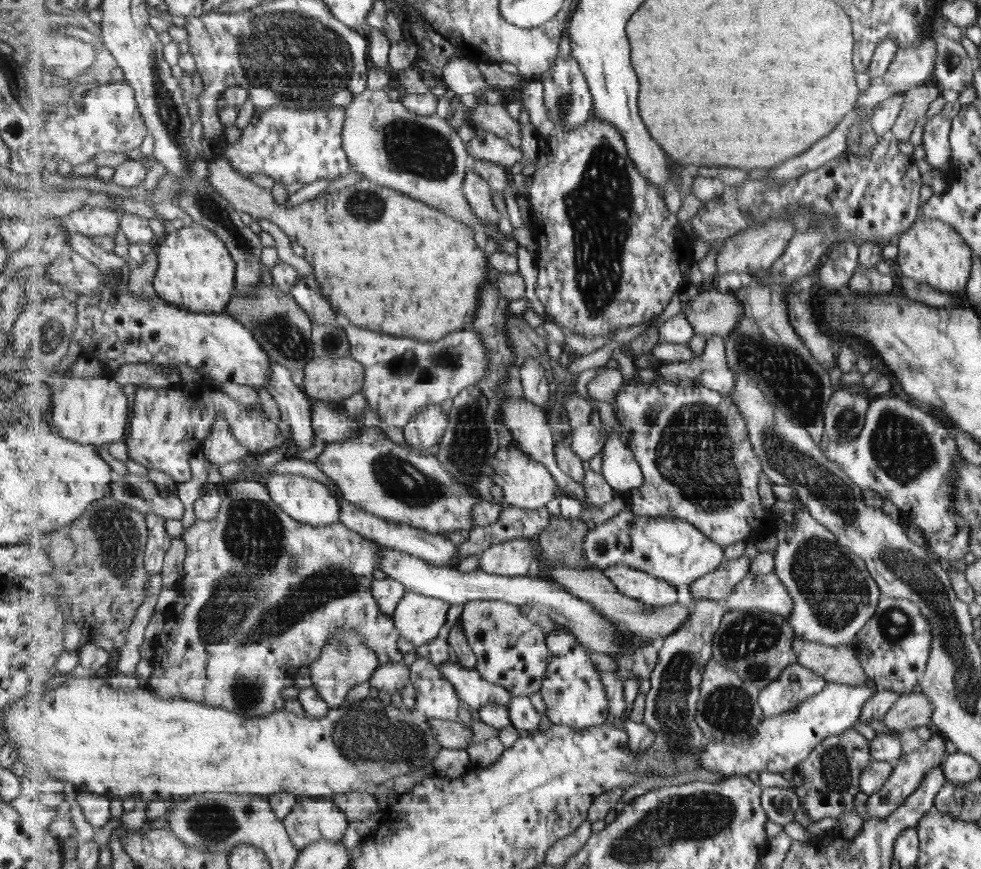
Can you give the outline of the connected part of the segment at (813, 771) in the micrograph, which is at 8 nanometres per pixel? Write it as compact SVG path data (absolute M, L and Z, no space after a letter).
M853 728L848 729L843 734L833 735L821 742L814 753L804 762L801 762L794 769L794 778L791 780L793 786L797 788L796 794L800 797L800 802L805 804L807 815L813 819L813 822L823 820L823 818L840 819L845 812L855 810L855 796L861 792L860 778L863 772L872 764L870 741L859 734Z

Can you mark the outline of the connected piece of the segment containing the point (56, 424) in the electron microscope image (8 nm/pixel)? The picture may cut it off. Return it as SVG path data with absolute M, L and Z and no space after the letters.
M109 375L103 378L77 378L75 382L62 383L63 390L54 399L52 427L63 437L84 445L103 446L123 441L127 437L129 422L129 398L123 392L123 386Z

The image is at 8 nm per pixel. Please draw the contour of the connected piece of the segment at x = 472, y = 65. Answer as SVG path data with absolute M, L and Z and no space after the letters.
M453 56L444 66L442 76L447 88L457 95L474 95L484 90L492 90L483 80L483 74L479 72L477 62L470 58Z

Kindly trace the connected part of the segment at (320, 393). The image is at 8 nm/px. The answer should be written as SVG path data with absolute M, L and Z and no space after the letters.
M315 357L307 364L302 388L309 397L317 401L344 401L356 392L361 393L365 382L365 368L361 362L356 362L351 357Z

